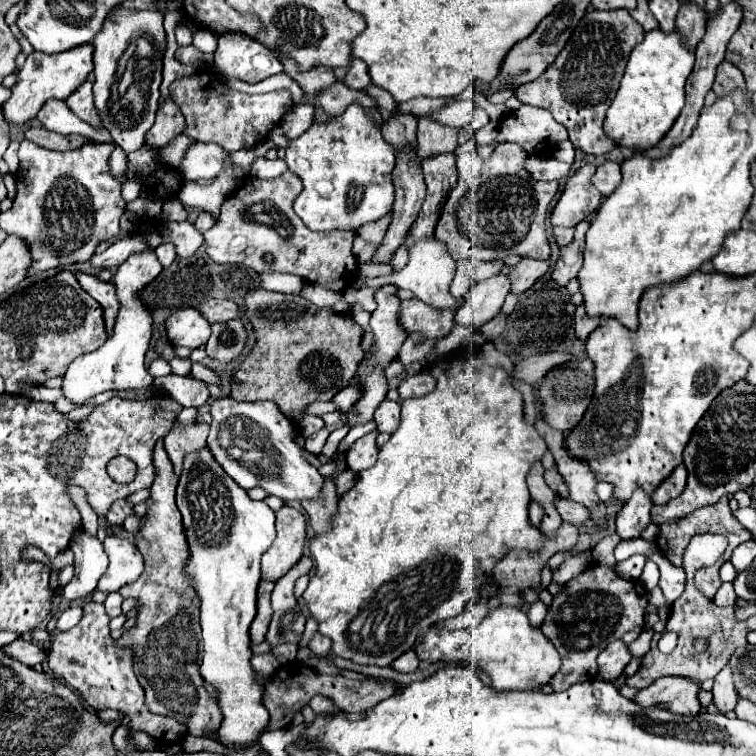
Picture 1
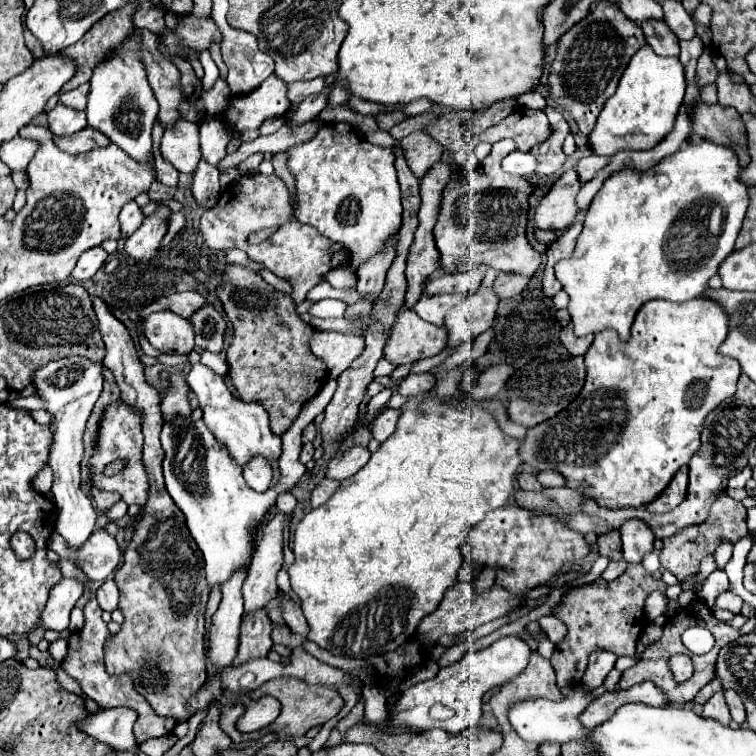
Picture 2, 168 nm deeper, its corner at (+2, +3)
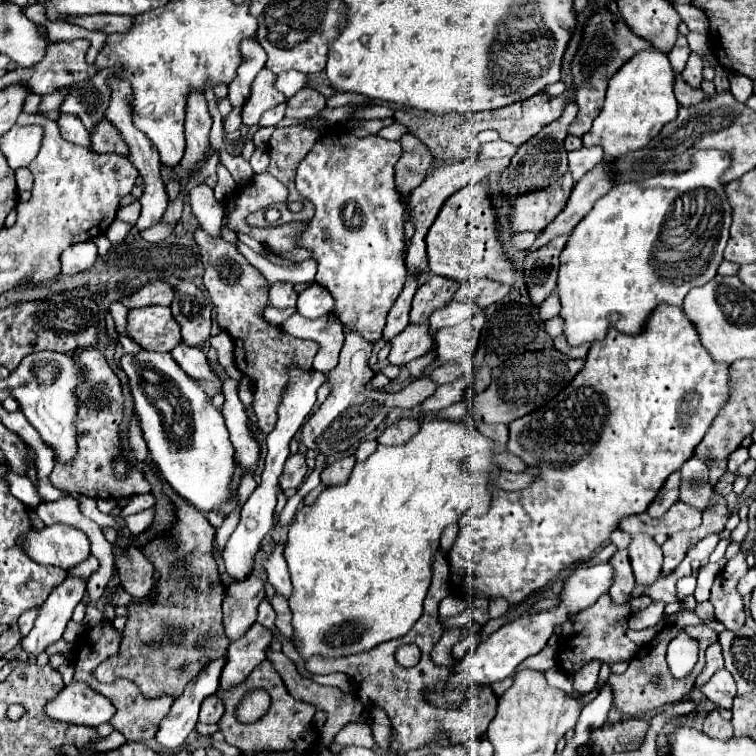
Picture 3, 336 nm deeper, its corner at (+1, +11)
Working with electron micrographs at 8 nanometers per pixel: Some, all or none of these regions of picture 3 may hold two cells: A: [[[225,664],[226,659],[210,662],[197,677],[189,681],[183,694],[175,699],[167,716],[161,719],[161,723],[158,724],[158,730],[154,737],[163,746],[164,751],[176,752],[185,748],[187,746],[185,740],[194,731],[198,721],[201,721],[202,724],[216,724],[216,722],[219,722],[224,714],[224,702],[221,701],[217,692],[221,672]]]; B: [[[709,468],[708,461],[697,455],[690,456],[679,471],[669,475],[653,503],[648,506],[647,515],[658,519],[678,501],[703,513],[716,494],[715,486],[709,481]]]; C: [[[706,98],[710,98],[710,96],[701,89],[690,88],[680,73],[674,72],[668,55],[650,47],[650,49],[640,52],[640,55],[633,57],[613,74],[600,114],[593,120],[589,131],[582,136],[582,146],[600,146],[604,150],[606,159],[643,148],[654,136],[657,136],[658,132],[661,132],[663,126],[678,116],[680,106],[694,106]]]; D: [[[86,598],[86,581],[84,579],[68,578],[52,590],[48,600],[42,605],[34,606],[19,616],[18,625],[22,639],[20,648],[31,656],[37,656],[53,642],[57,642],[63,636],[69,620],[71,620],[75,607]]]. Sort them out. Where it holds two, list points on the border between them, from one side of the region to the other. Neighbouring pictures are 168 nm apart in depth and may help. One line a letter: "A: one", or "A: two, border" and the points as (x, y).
A: two, border (216, 693), (211, 693), (200, 703), (197, 715), (198, 720)
B: two, border (678, 471), (678, 486), (678, 500)
C: two, border (676, 73), (673, 81), (673, 92), (680, 105)
D: two, border (40, 605), (32, 627), (22, 637)

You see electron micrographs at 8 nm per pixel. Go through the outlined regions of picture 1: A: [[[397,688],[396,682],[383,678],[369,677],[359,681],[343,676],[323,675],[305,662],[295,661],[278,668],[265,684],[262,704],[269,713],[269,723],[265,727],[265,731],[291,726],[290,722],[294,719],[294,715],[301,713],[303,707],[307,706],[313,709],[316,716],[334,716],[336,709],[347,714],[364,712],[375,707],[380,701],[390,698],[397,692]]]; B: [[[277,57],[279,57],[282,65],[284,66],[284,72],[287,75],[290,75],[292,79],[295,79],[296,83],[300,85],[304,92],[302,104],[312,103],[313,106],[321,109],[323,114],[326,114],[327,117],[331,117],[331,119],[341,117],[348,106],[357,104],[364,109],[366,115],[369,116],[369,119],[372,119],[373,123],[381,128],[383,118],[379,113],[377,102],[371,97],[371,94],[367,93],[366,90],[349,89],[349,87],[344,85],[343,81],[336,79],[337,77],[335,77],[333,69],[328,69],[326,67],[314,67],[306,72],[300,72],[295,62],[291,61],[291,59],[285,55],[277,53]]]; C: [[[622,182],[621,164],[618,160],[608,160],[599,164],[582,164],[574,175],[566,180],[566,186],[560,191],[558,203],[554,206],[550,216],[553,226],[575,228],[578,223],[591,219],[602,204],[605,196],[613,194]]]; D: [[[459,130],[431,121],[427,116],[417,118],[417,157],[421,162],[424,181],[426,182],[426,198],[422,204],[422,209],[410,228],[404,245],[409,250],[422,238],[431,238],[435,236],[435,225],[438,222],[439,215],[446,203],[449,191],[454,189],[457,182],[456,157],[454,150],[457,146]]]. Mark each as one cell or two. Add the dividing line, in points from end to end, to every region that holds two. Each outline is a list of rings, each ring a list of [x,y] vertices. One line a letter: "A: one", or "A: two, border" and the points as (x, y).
A: two, border (309, 705), (309, 701), (315, 695), (322, 695), (329, 698), (336, 708)
B: two, border (336, 81), (322, 89), (311, 99), (304, 94)
C: two, border (596, 165), (590, 181), (603, 197)
D: two, border (452, 154), (450, 152), (441, 152), (421, 162)

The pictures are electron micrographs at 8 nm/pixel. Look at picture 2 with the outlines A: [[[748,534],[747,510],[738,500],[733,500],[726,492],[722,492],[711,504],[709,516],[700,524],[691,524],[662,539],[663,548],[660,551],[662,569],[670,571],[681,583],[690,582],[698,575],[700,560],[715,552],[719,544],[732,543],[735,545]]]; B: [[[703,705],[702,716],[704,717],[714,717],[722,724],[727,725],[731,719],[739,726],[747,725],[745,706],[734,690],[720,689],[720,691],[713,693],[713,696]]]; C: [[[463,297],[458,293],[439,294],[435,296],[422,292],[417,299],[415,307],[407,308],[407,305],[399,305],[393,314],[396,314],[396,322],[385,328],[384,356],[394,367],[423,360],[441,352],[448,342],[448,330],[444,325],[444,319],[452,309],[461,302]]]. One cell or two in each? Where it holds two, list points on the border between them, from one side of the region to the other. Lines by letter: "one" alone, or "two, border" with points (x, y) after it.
A: one
B: two, border (723, 689), (723, 696), (731, 718)
C: two, border (415, 307), (414, 311), (421, 319), (442, 325)

